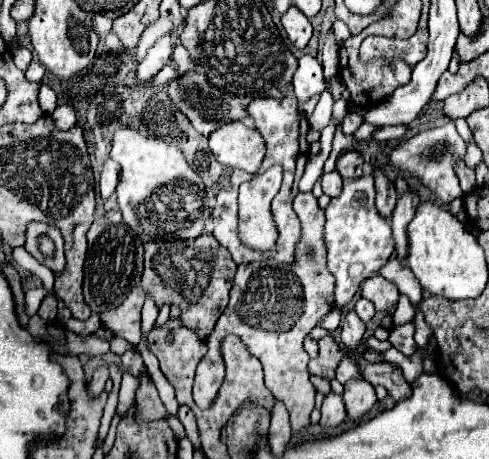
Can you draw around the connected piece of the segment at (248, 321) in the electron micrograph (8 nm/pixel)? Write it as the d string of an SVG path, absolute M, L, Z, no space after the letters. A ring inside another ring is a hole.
M300 248L300 258L296 256L292 264L254 262L238 266L234 286L230 290L230 304L208 336L208 352L196 370L194 402L200 408L210 408L216 398L216 392L224 380L222 340L228 334L236 334L262 363L266 388L288 408L292 432L308 428L316 390L310 382L310 356L304 352L302 340L334 306L334 276L330 276L326 270L324 256L318 254L316 258L316 262L308 262Z

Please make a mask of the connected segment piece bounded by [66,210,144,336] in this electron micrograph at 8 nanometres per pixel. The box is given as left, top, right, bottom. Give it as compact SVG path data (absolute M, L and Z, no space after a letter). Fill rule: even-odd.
M110 210L100 220L94 220L94 224L88 230L88 256L86 256L86 264L84 264L84 300L90 306L92 316L86 322L68 320L66 322L68 330L72 330L80 336L86 336L102 326L100 312L122 304L126 294L134 286L140 284L142 262L144 262L142 254L144 254L142 240L138 240L138 234L130 232L130 228L126 228L126 224L122 224L118 210Z

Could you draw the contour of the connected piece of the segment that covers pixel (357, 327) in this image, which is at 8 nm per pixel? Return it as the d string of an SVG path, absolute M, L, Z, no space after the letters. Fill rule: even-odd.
M350 310L342 320L342 332L340 332L342 344L346 346L348 354L358 352L362 336L364 336L364 322L354 314L354 310Z

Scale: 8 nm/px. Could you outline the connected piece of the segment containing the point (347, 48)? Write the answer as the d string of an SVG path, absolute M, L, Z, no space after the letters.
M352 36L350 40L346 40L340 46L340 64L338 64L338 72L340 78L346 86L346 90L350 92L348 98L348 106L356 106L356 108L372 108L374 104L382 102L386 96L390 96L390 92L394 92L398 86L404 86L410 82L410 72L412 68L402 62L402 60L392 60L392 62L374 62L374 64L362 64L358 60L358 48L362 44L364 36Z

